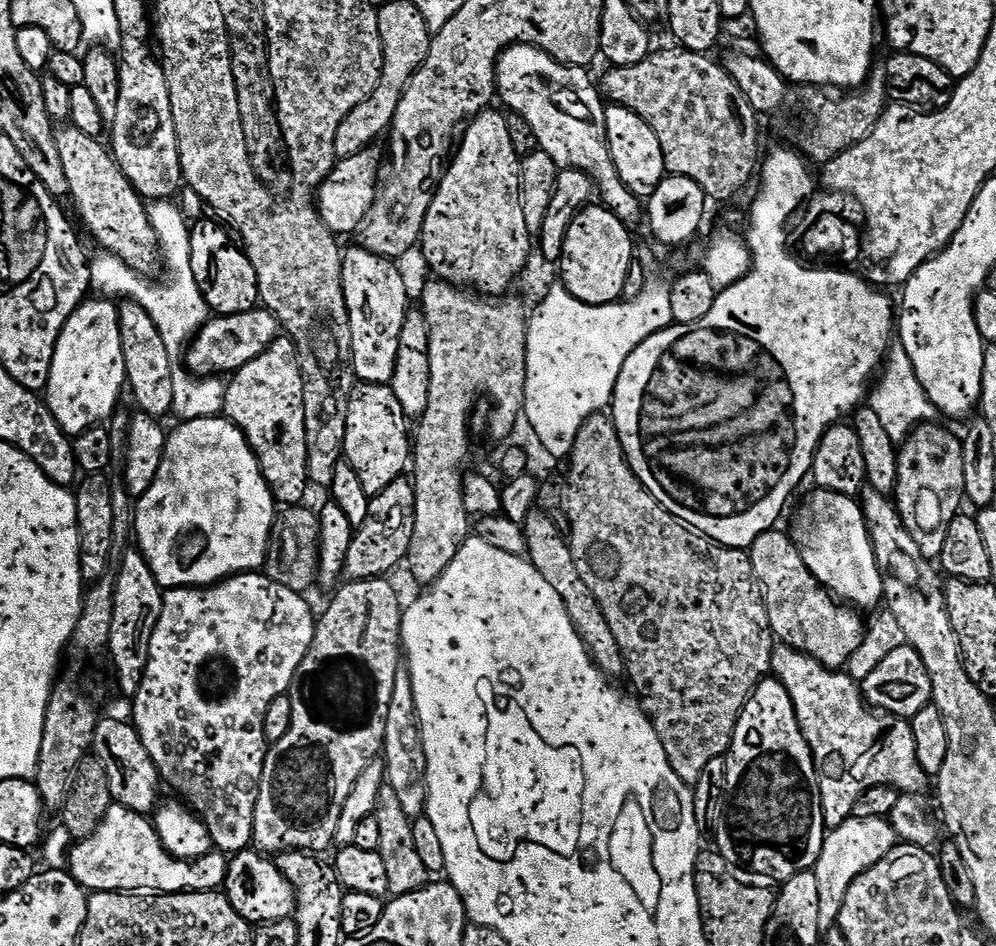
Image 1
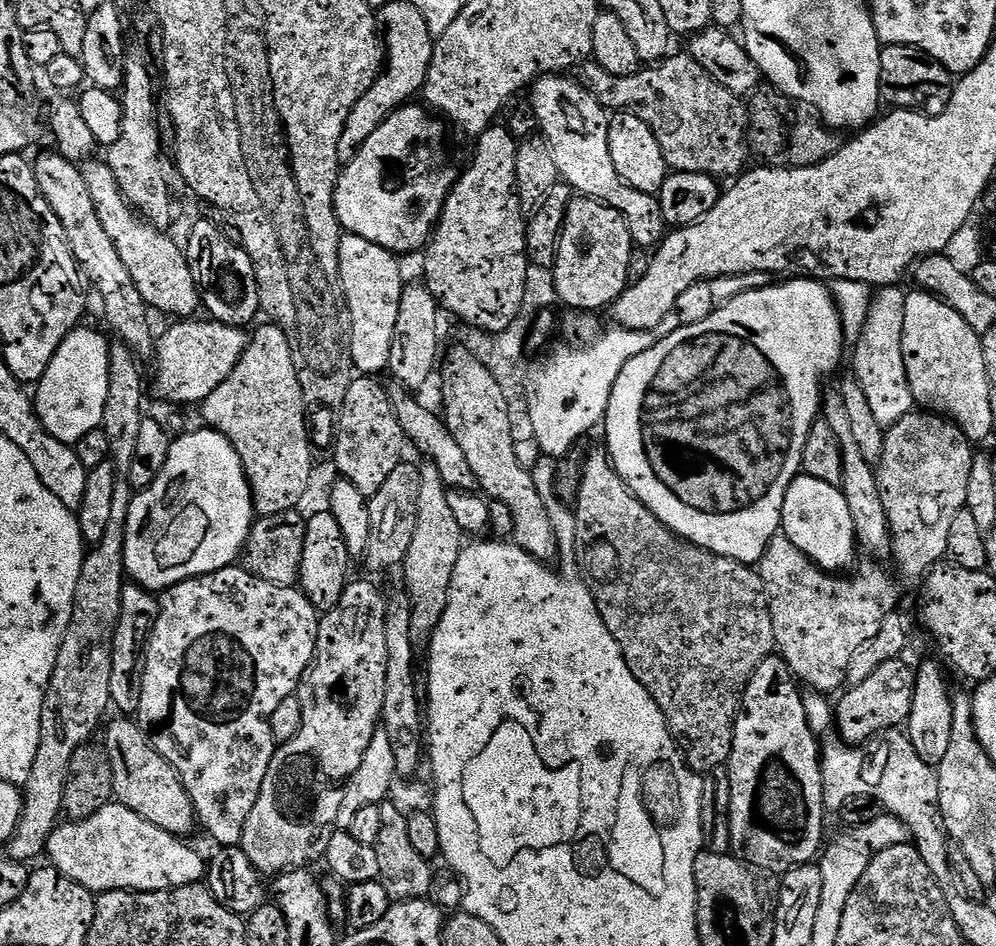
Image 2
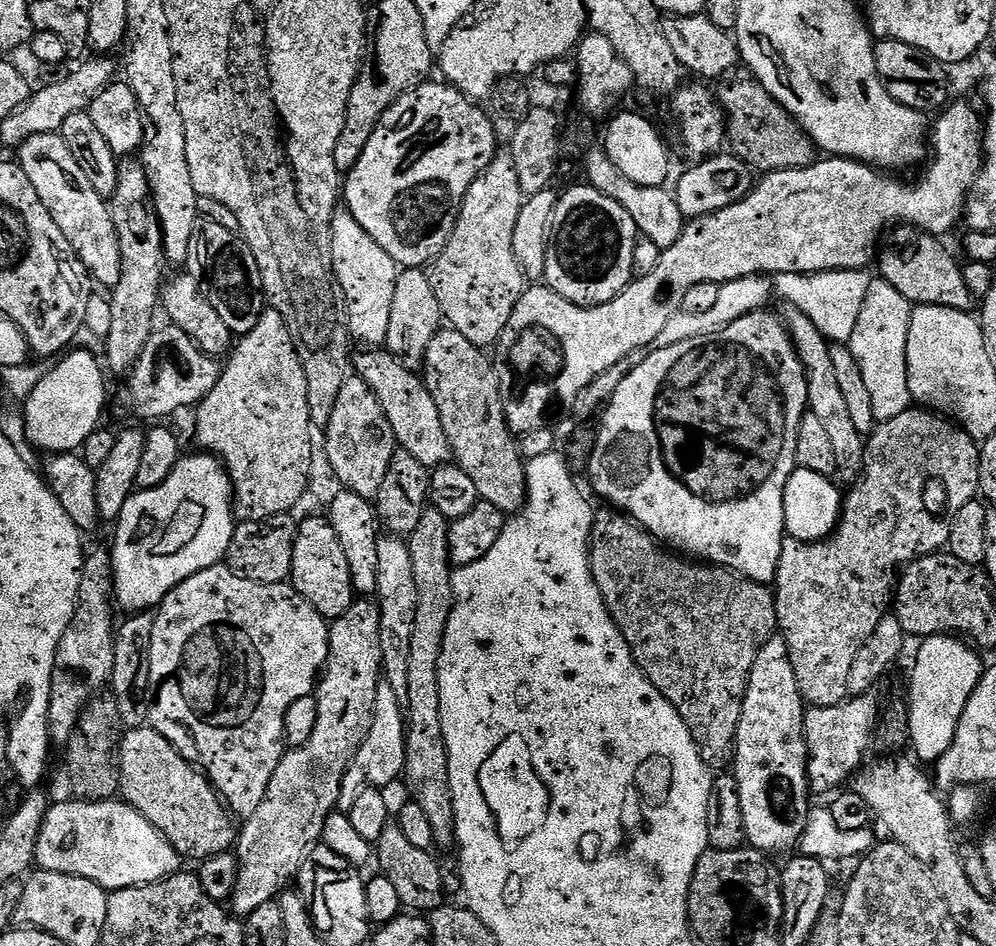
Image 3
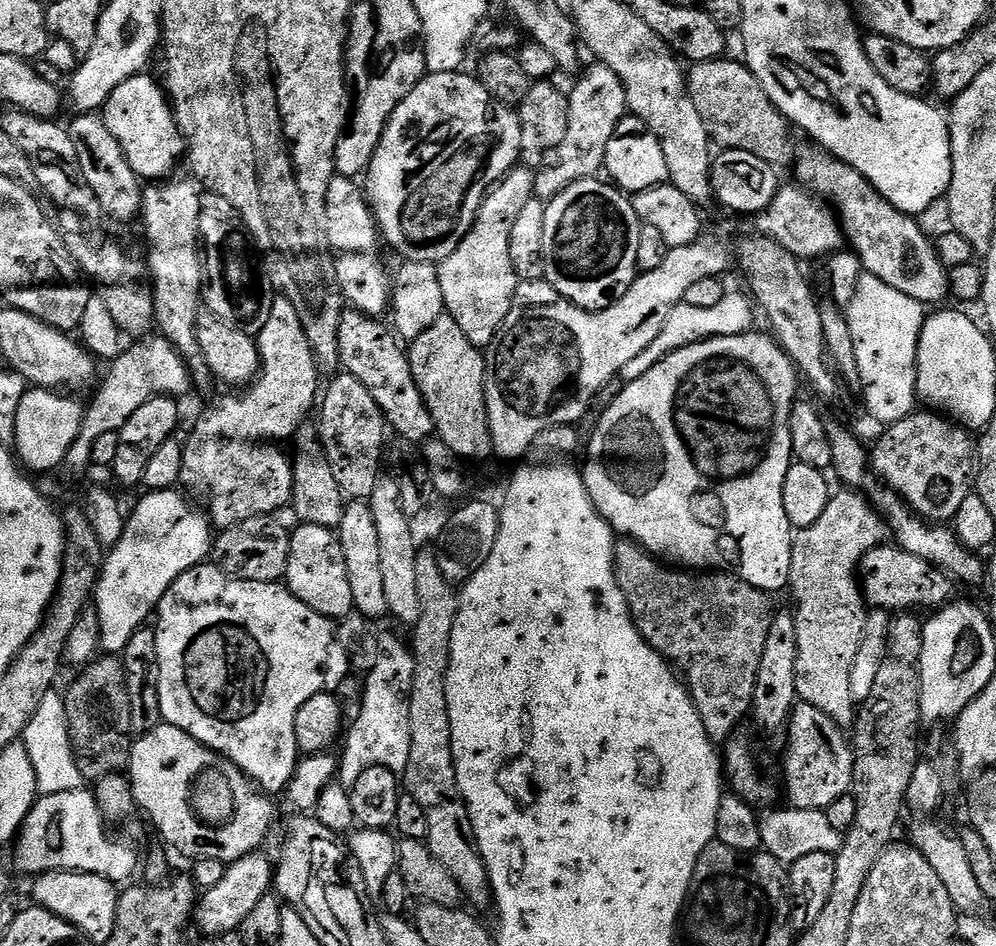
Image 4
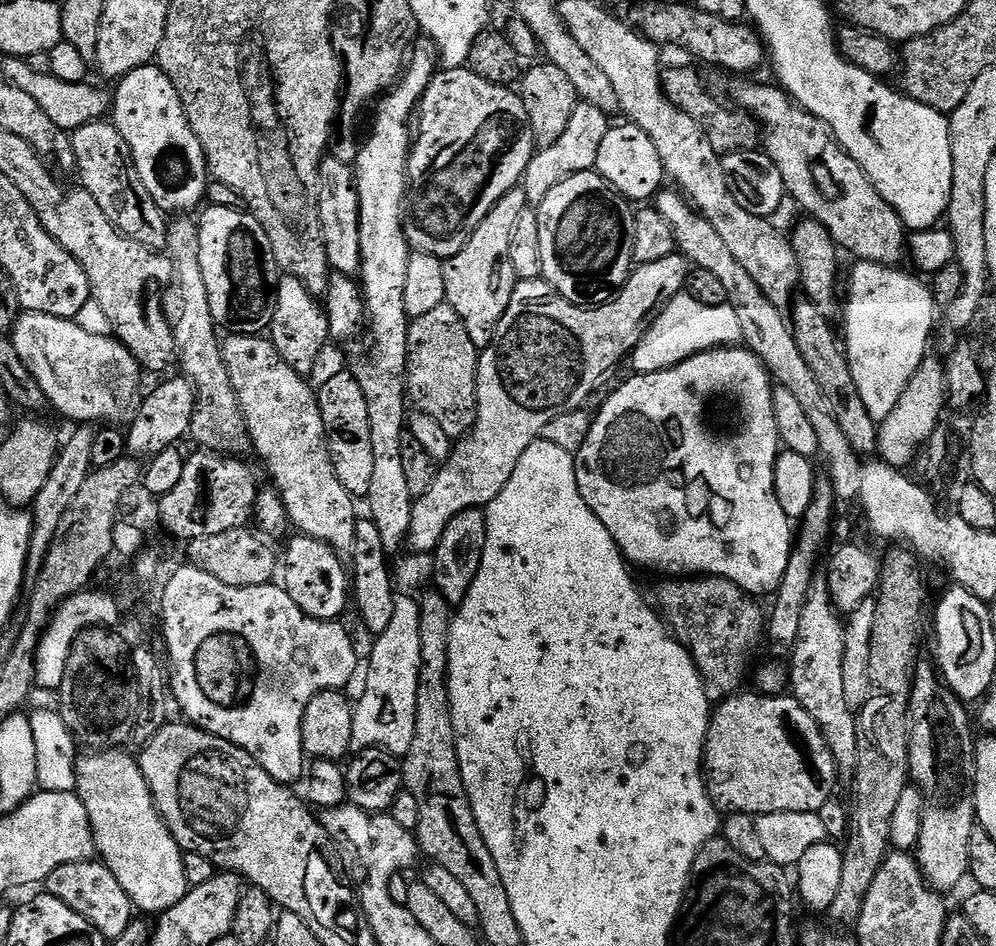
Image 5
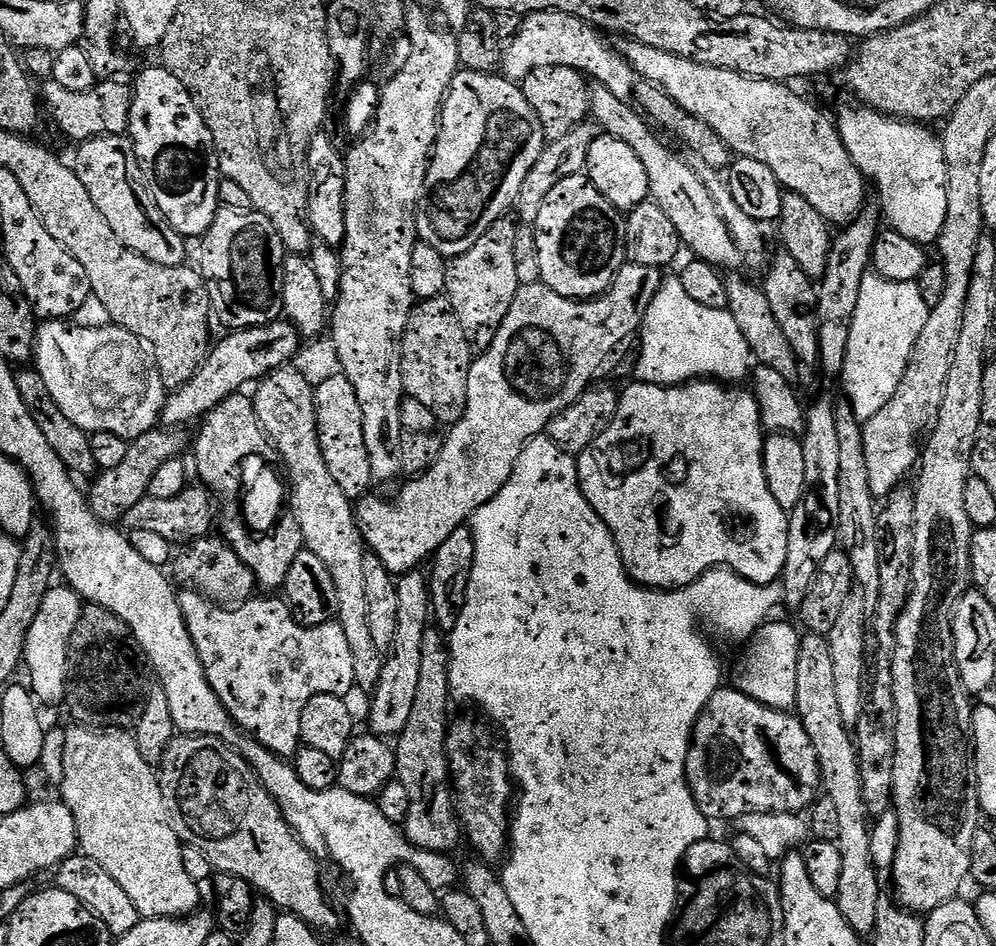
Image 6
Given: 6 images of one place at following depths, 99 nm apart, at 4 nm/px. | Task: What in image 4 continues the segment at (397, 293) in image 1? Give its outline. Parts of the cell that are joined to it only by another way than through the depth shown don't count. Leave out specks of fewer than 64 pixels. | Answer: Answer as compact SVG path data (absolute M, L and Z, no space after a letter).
M333 175L330 186L326 190L326 230L328 231L328 247L334 253L336 261L336 285L340 287L340 295L357 312L364 312L368 316L383 317L389 311L392 302L392 280L390 272L384 269L380 261L380 248L382 240L378 235L376 217L373 216L370 201L365 189L360 188L355 179L347 176Z

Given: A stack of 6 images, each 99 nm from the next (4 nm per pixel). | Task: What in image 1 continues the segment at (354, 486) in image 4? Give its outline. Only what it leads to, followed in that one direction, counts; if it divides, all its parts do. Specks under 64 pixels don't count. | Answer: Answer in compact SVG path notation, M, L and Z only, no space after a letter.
M360 382L353 387L346 410L343 459L352 467L349 469L362 482L362 490L370 498L382 494L382 490L409 471L410 420L389 385Z

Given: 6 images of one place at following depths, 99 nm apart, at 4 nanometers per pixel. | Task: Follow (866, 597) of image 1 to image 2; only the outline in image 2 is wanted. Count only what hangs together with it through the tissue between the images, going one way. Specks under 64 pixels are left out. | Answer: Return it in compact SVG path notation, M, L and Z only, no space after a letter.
M803 474L797 476L786 490L780 526L782 534L790 538L790 542L794 542L798 550L802 550L802 554L809 556L825 572L836 574L841 570L851 569L848 567L857 563L858 545L854 518L850 518L850 506L846 506L844 493L837 485L818 482L818 478Z

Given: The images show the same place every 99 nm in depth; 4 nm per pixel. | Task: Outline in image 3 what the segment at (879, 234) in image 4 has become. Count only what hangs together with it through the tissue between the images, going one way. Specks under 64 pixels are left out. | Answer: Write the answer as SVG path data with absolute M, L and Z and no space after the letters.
M893 227L878 252L879 279L890 282L890 286L894 286L894 290L898 290L898 294L902 294L902 298L906 298L913 306L933 304L971 313L974 298L966 286L961 261L952 257L951 250L944 243L943 239L934 237L929 232L921 232L919 228Z

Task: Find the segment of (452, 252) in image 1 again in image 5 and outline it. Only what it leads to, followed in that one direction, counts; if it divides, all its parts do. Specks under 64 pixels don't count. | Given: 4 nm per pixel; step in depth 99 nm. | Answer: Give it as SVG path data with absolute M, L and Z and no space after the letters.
M523 187L512 188L497 202L494 210L486 214L482 226L474 230L470 242L466 242L458 254L444 260L445 301L455 310L458 318L462 318L462 326L466 326L466 334L470 334L470 342L474 342L477 350L491 346L498 322L502 322L510 306L510 298L518 283L514 265L510 263L510 234L514 234L518 218L529 208Z

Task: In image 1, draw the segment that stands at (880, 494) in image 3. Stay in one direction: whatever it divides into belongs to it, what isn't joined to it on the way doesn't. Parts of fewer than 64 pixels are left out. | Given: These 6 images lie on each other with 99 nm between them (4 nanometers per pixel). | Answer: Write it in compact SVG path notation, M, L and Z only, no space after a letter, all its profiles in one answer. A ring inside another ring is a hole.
M934 422L920 425L899 445L894 491L896 513L906 530L910 530L922 554L929 558L938 558L942 554L946 530L954 517L961 515L960 504L965 503L961 437L937 426ZM780 531L762 533L750 549L752 569L764 593L772 635L783 647L809 656L823 668L843 669L850 662L850 654L862 646L865 621L860 621L851 607L837 602L832 593L822 587L818 578L810 574L806 562L802 562L802 554L791 535Z

